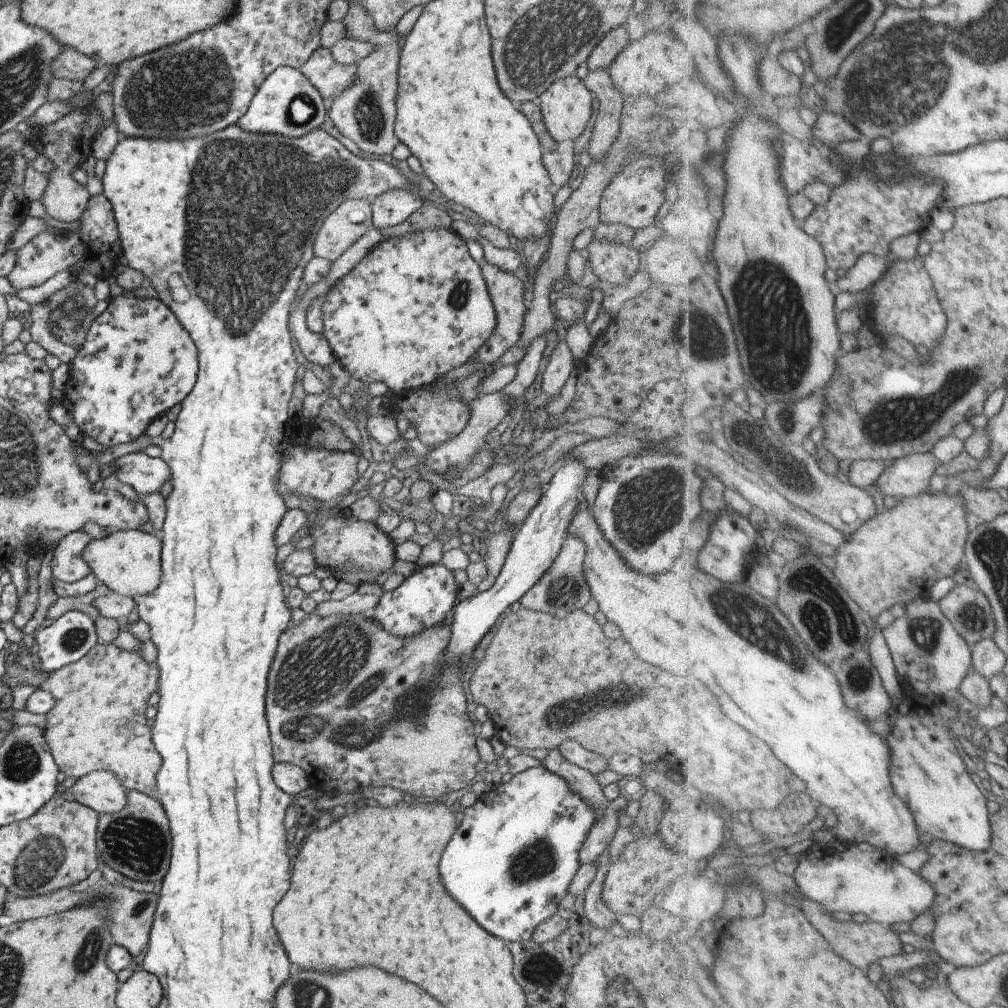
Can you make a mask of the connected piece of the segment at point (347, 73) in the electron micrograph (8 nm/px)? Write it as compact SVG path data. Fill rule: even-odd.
M321 46L315 49L299 70L317 89L326 104L358 78L356 64L347 66L337 64L330 50Z

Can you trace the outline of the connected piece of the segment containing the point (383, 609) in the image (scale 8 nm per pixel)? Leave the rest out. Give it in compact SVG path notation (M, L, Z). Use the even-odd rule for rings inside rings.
M441 563L417 566L396 588L381 592L374 609L367 614L391 636L402 639L415 637L419 632L441 625L450 618L451 607L457 597L456 589L453 573Z

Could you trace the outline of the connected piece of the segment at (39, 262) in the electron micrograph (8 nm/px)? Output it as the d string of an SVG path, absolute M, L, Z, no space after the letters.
M101 192L88 198L85 210L79 215L79 226L71 231L41 231L36 234L23 248L16 250L13 268L6 279L16 290L43 284L61 270L85 270L96 278L108 276L114 266L121 261L122 248L111 203Z

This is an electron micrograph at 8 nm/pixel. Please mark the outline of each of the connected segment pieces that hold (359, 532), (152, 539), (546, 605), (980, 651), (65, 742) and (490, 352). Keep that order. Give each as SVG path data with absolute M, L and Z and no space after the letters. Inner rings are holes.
M341 510L335 513L310 534L315 537L315 543L310 547L314 554L316 566L335 568L347 568L339 581L360 584L363 582L375 582L377 575L392 566L395 558L395 547L386 534L383 534L373 522L367 522L353 518L338 516Z
M139 529L112 532L102 539L91 539L81 551L90 572L115 594L124 597L154 591L161 576L160 539Z
M567 537L560 546L559 552L550 562L549 568L518 598L521 607L550 614L562 619L570 612L582 609L591 598L582 573L584 544L577 537Z
M992 638L980 640L972 647L973 672L990 679L1005 670L1007 655L996 645Z
M95 643L79 660L69 663L68 665L58 668L53 671L48 677L45 677L38 686L39 689L48 692L53 699L52 707L44 714L46 721L44 722L43 734L46 745L48 746L53 760L57 765L58 771L64 774L66 778L78 779L80 776L86 775L93 771L105 771L114 774L118 777L120 783L124 786L125 790L139 791L148 797L155 798L155 777L159 767L161 766L161 757L151 744L151 734L149 734L149 726L147 726L147 719L145 718L145 710L147 710L147 698L156 692L158 681L158 668L155 661L148 663L139 652L127 651L115 647L113 643L99 644Z
M487 261L480 266L480 271L496 314L496 327L492 335L465 363L479 362L485 366L485 364L495 362L505 350L517 344L522 331L523 315L527 302L523 299L523 283L513 276L513 273L503 272Z

